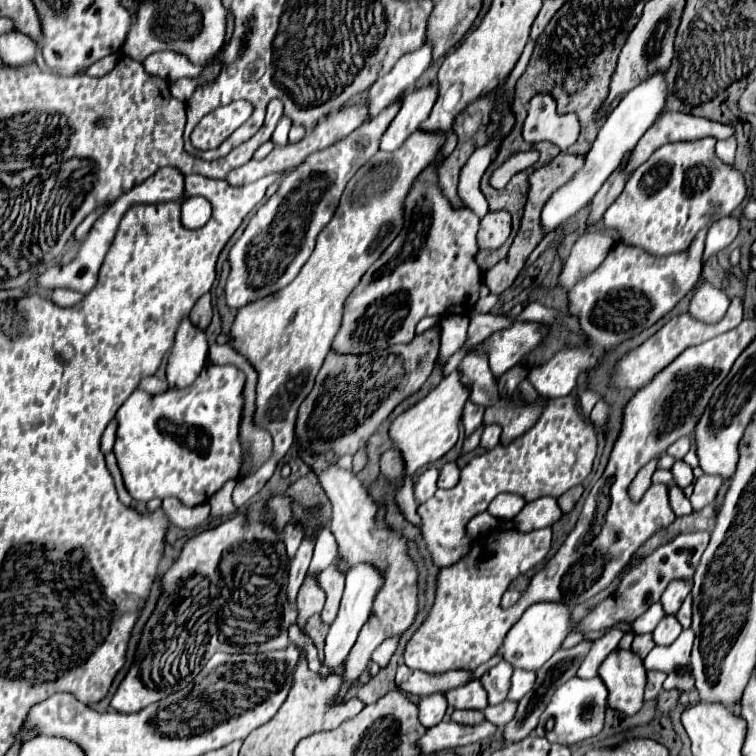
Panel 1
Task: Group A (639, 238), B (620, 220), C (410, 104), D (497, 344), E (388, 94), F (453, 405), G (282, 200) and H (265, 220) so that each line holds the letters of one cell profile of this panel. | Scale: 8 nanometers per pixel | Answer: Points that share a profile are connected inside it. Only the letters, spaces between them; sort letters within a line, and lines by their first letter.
A B
C
D
E
F
G H

